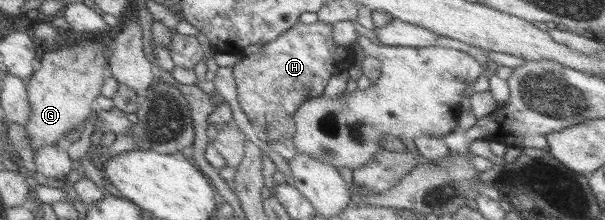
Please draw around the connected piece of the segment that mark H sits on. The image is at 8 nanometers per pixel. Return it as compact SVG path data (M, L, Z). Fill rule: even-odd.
M297 21L271 42L262 44L259 52L247 57L242 56L239 62L232 67L238 107L245 113L256 130L265 133L267 136L265 142L291 138L294 133L292 116L297 107L304 100L321 95L331 75L342 70L345 64L345 52L333 42L331 31L332 25L321 21L311 24Z

